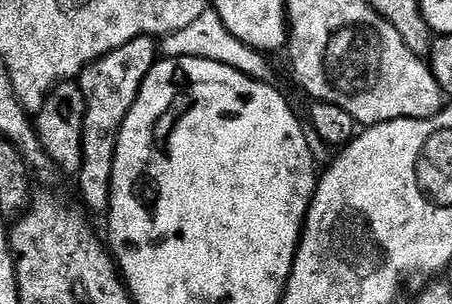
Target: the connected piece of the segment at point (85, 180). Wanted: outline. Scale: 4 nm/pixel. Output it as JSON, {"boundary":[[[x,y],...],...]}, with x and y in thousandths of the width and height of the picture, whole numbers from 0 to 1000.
{"boundary":[[[336,122],[294,125],[277,151],[232,178],[206,211],[192,214],[170,273],[188,322],[188,428],[184,431],[184,516],[170,582],[181,681],[195,701],[235,701],[246,678],[246,589],[250,520],[259,493],[259,454],[303,309],[338,217],[354,194],[356,158]]]}

